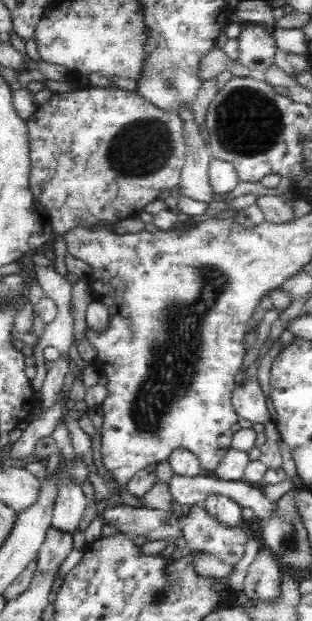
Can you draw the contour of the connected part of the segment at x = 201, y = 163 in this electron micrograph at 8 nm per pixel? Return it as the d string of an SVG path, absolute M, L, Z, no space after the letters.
M189 109L177 111L182 117L183 129L186 129L186 163L180 181L176 187L179 195L189 197L199 203L211 203L214 191L209 182L208 172L210 167L211 153L203 145L199 136L198 127L191 119Z

